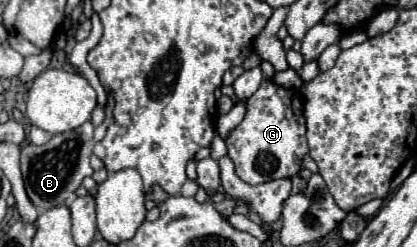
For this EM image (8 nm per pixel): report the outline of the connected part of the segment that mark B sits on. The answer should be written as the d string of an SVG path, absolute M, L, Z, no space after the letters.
M88 121L82 127L74 131L66 131L60 135L54 135L46 145L32 145L28 143L20 151L20 161L22 161L22 175L26 183L26 193L30 195L30 201L40 209L52 209L62 203L66 203L66 197L74 193L82 179L92 175L94 169L90 167L90 157L92 157L92 147L96 145L94 141L94 125Z

